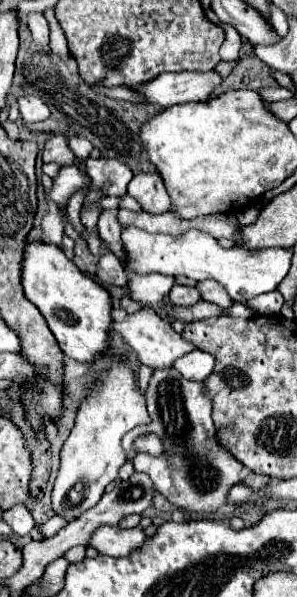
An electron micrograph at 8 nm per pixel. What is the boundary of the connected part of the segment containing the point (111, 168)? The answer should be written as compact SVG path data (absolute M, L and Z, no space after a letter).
M108 157L86 159L86 171L96 189L100 189L104 195L114 195L114 197L124 195L126 185L132 179L132 171L124 163Z

